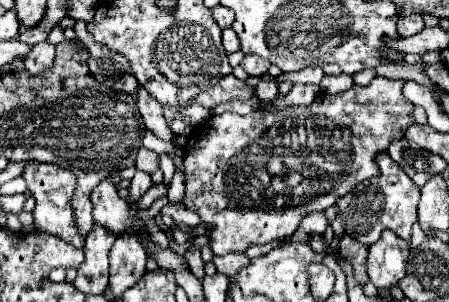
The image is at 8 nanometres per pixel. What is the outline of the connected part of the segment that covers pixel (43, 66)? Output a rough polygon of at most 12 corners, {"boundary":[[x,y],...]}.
{"boundary":[[49,42],[33,46],[25,58],[29,74],[47,72],[55,62],[55,48]]}

